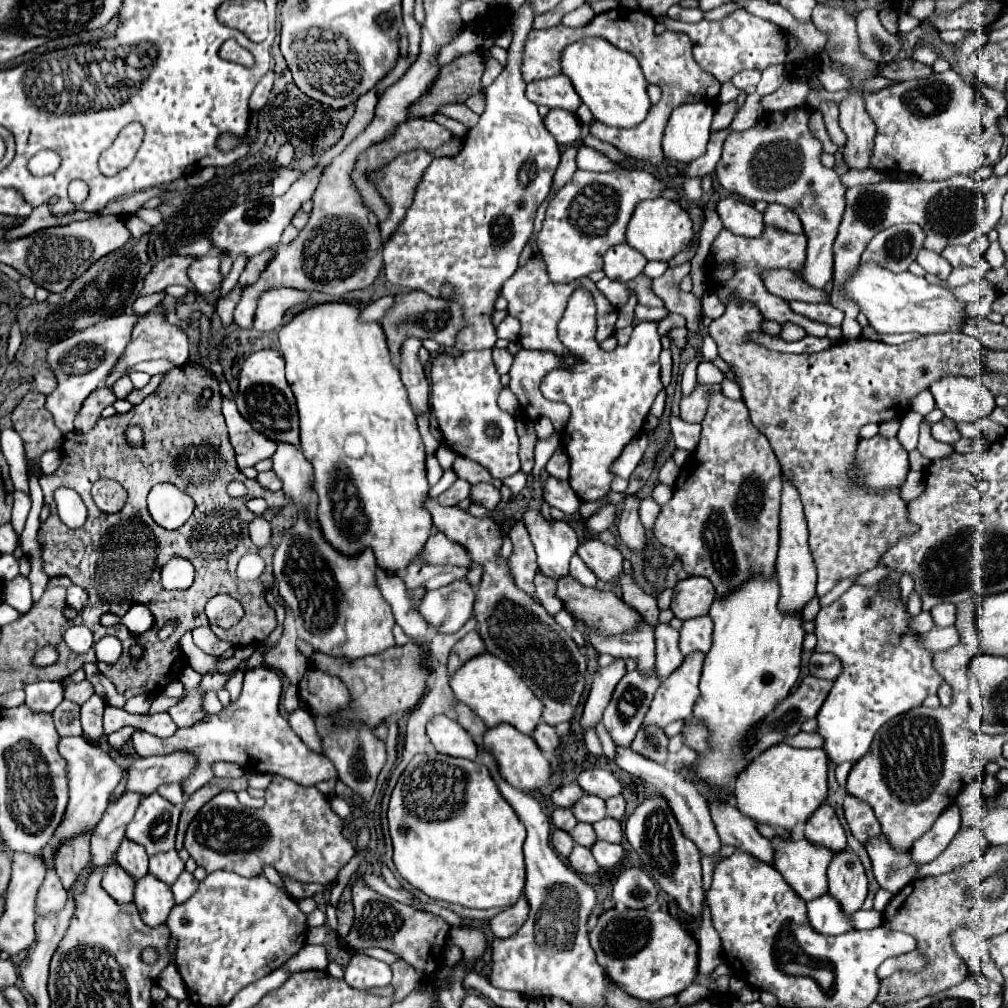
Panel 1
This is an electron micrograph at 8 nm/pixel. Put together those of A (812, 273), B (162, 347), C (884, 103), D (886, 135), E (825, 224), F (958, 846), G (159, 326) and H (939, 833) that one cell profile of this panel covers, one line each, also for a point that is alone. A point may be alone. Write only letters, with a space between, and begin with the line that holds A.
A E
B G
C D
F
H

